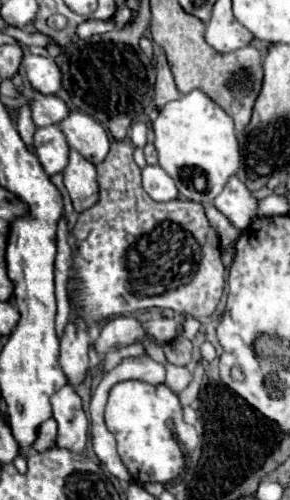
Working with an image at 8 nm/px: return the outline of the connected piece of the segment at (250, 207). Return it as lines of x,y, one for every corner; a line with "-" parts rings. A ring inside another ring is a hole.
231,176
225,184
223,192
215,198
215,206
241,230
251,224
251,216
255,214
257,200
251,196
247,186
237,178

